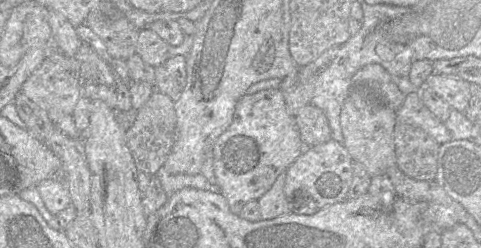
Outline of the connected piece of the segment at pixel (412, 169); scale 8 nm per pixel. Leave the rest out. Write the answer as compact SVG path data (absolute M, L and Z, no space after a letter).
M397 123L394 131L396 164L407 176L422 181L436 177L440 145L421 128Z

